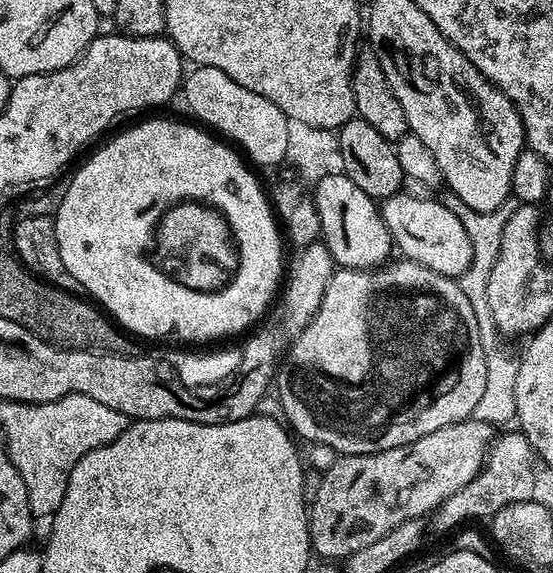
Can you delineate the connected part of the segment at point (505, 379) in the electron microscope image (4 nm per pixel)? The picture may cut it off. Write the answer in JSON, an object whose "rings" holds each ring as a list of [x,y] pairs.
{"rings":[[[445,189],[439,195],[439,201],[459,221],[463,221],[463,229],[467,229],[467,237],[471,237],[471,265],[459,276],[459,282],[467,301],[471,301],[471,309],[475,309],[475,317],[481,334],[481,344],[485,350],[487,361],[487,389],[483,389],[483,397],[479,397],[479,405],[475,412],[476,418],[482,419],[484,423],[500,425],[500,423],[512,424],[517,418],[517,406],[515,405],[515,377],[517,376],[518,360],[504,347],[502,336],[497,326],[493,323],[493,314],[487,305],[487,281],[491,277],[491,269],[499,257],[499,245],[503,237],[503,225],[511,217],[514,209],[512,202],[503,204],[494,211],[476,211],[471,205],[463,205],[454,191]]]}

